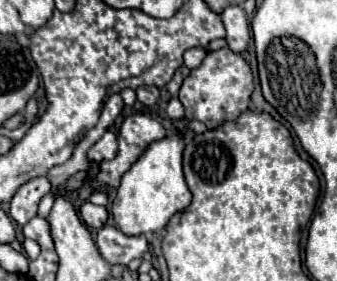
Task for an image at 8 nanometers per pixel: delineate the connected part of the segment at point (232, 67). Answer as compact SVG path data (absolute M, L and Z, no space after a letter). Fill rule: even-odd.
M229 47L211 51L205 55L203 63L191 69L189 77L179 89L179 101L185 107L185 117L197 119L207 125L207 129L219 127L223 121L237 119L245 109L249 109L249 97L253 93L253 75L247 61L233 53Z

